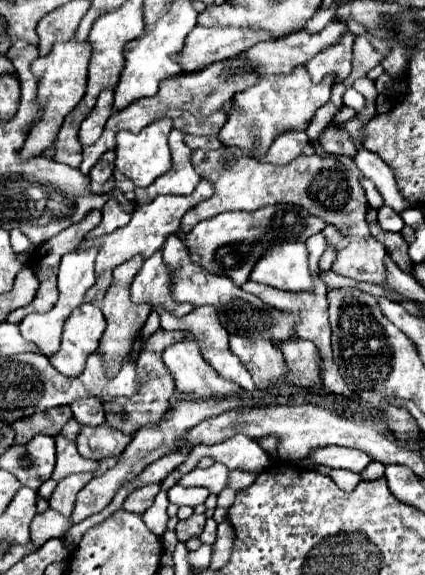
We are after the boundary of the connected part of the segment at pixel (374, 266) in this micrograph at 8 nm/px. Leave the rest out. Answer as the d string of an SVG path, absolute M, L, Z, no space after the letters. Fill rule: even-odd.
M222 145L214 151L196 149L192 153L192 163L196 173L214 185L214 195L184 215L182 219L184 231L190 231L198 221L206 221L224 211L256 211L260 207L276 205L276 203L298 205L298 207L304 207L310 215L320 217L328 225L342 229L342 233L350 239L348 245L342 251L338 251L338 261L334 261L332 265L334 273L342 277L350 277L354 281L380 285L382 289L388 289L388 295L402 297L394 293L394 289L384 285L386 247L380 241L376 241L368 229L368 223L366 223L368 201L366 201L364 189L358 183L360 171L352 159L312 155L312 157L298 157L288 165L264 165L244 155L238 147ZM350 169L354 169L354 175L350 175Z

